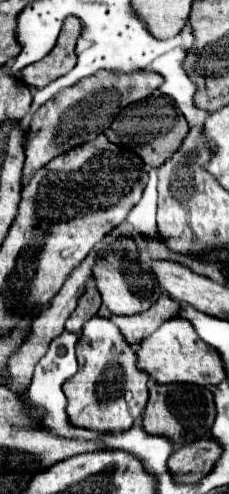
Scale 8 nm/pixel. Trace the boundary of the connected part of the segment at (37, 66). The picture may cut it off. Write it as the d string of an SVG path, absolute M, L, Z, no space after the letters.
M67 16L65 22L63 22L63 30L61 30L61 34L57 38L55 48L43 60L27 66L21 72L21 80L25 84L43 88L49 82L57 80L59 76L67 74L75 66L75 62L77 62L75 42L77 42L79 34L81 34L79 18L77 16Z

